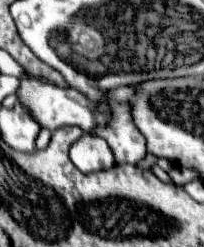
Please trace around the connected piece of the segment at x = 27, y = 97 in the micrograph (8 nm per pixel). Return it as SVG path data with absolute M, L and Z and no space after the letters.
M21 79L21 87L17 91L17 97L21 99L21 103L27 105L27 109L31 111L31 115L37 119L37 123L41 123L41 127L55 131L61 125L77 125L83 131L93 131L97 125L107 125L111 119L111 111L103 107L103 103L91 103L87 95L83 95L77 89L61 89L55 85L45 85L39 83L35 79Z

